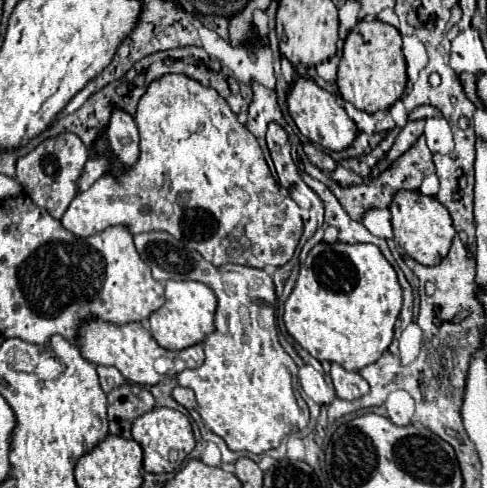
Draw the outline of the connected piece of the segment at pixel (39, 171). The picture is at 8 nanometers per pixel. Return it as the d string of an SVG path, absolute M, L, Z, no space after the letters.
M66 133L40 143L32 153L18 159L16 175L26 195L36 205L46 209L54 219L62 219L70 201L78 195L78 179L84 171L86 161L88 161L88 149L84 147L84 143L80 143L80 137Z

